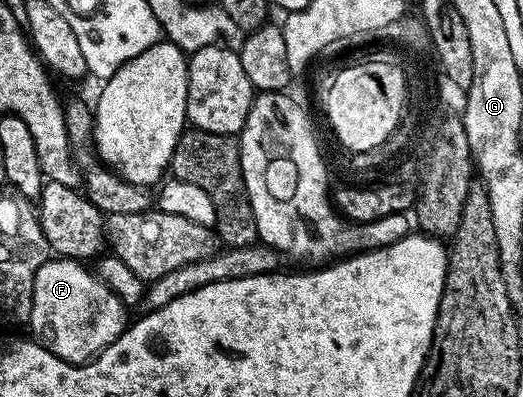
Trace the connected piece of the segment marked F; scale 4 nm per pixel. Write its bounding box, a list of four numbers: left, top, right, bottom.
[29,258,129,364]

